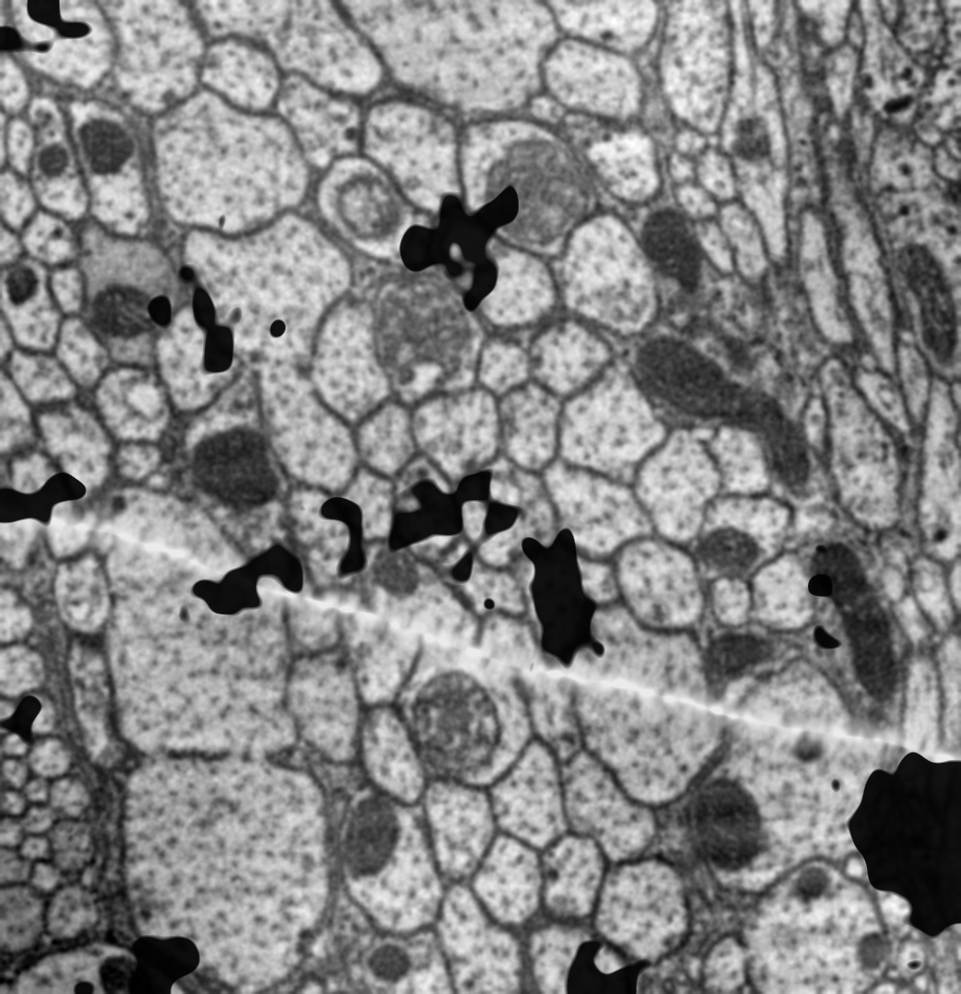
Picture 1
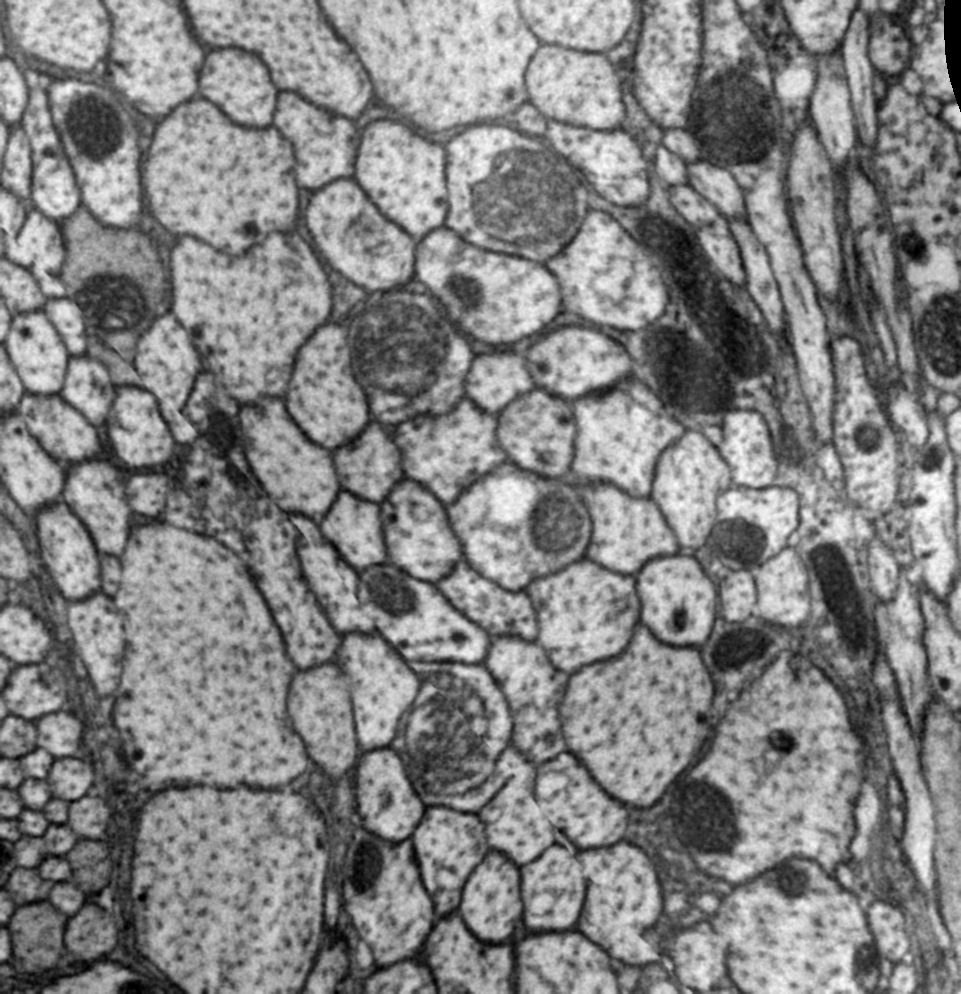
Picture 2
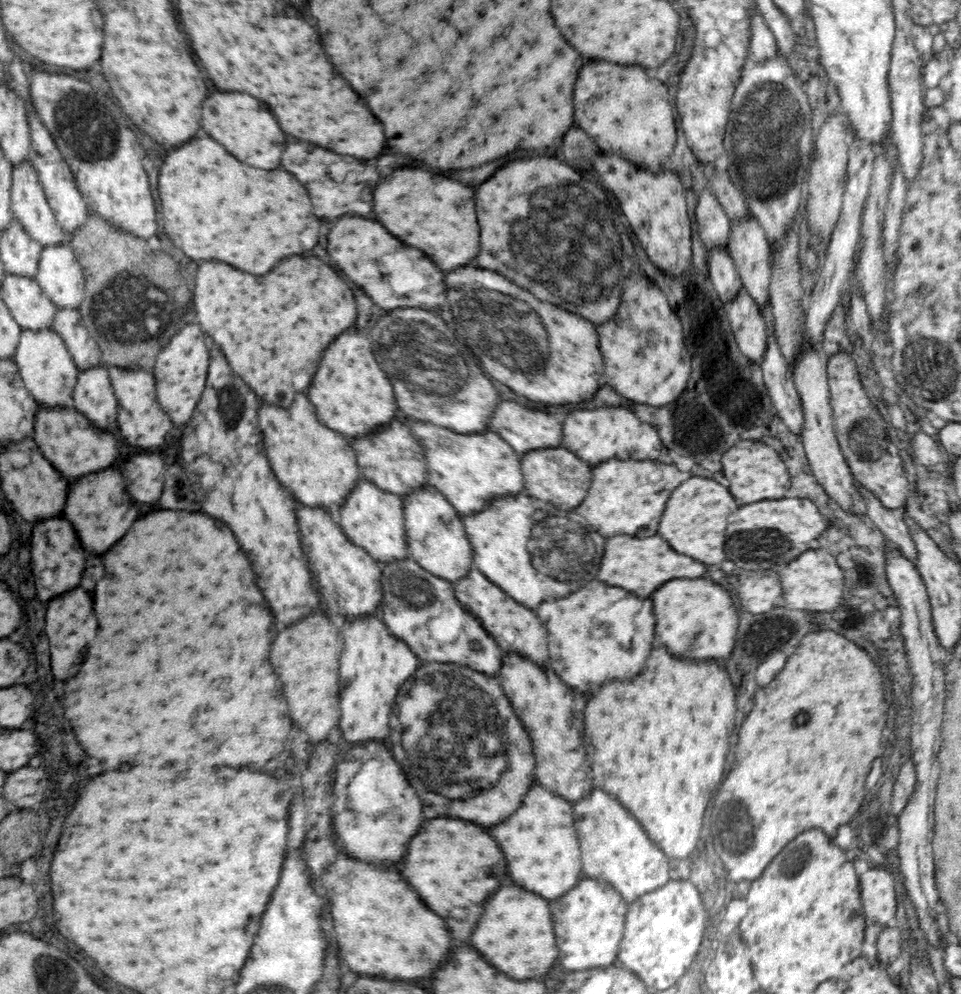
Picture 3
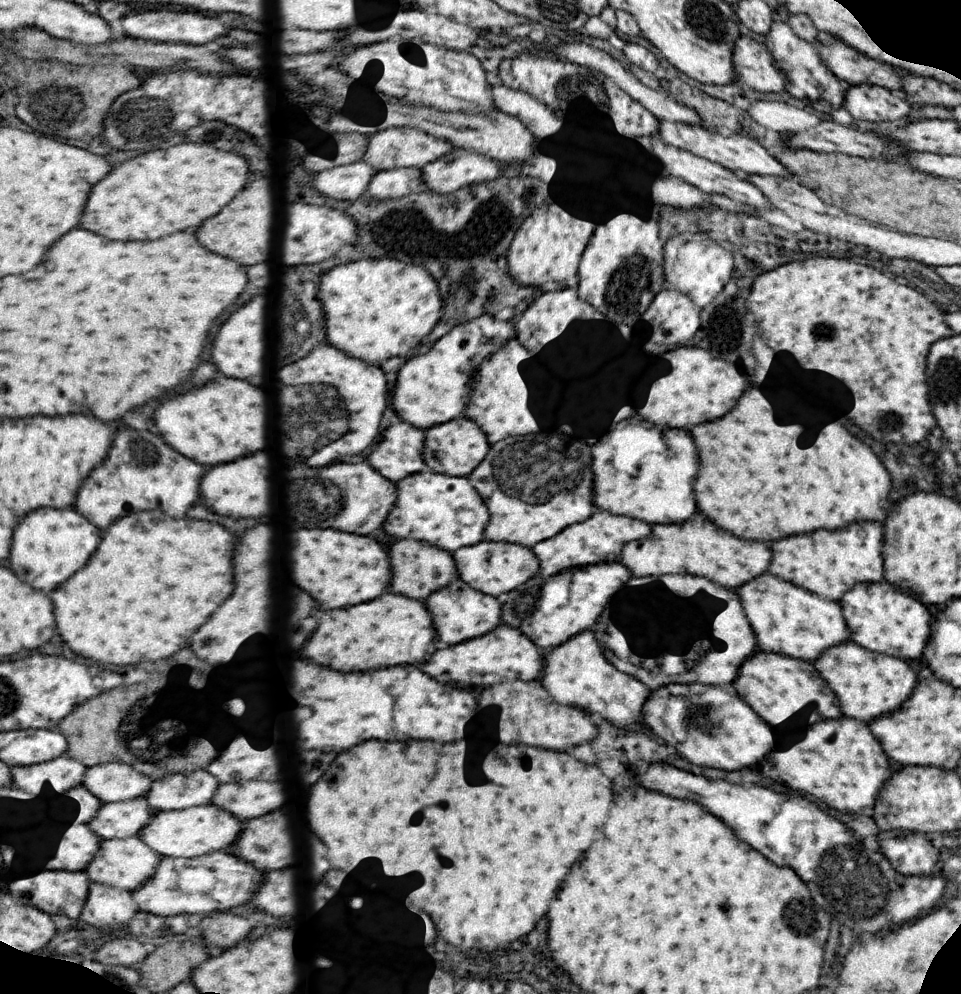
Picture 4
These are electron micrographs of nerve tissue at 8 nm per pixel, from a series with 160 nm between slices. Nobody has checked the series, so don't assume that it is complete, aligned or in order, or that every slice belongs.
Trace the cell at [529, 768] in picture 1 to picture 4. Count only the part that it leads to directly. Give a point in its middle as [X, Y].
[791, 622]

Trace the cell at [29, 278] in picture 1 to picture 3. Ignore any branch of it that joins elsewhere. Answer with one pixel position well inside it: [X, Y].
[50, 374]

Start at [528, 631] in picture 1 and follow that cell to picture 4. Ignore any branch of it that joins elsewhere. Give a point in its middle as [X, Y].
[696, 548]

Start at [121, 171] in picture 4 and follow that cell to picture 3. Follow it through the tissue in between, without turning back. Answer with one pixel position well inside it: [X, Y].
[605, 6]

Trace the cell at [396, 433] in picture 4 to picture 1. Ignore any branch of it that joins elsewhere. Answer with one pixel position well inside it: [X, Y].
[504, 366]

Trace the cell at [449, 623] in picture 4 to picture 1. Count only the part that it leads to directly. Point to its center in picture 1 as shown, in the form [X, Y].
[369, 502]

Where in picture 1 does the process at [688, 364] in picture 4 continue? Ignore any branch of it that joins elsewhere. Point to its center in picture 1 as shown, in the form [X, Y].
[659, 583]

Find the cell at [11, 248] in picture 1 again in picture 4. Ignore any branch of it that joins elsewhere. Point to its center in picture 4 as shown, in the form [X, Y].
[116, 820]

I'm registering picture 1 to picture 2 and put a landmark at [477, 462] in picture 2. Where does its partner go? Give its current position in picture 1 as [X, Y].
[479, 461]

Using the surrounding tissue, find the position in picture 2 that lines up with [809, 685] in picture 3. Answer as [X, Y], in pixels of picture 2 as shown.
[779, 707]

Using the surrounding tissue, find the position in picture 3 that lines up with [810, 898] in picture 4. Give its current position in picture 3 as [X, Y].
[231, 978]

